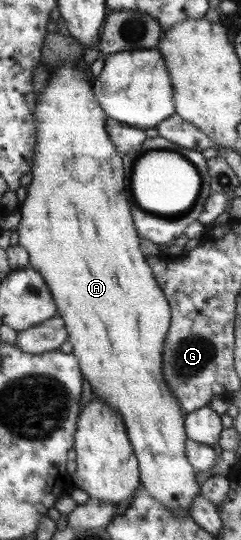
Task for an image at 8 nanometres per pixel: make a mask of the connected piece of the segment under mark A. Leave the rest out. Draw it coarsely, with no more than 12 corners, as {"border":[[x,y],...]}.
{"border":[[49,69],[17,245],[140,485],[200,495],[138,249],[84,69]]}

